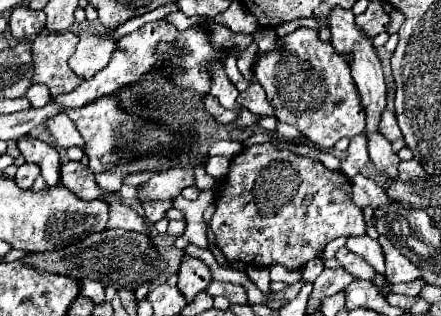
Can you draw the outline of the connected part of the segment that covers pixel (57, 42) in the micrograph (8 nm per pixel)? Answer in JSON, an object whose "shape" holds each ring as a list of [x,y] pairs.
{"shape":[[[65,31],[65,33],[39,33],[33,39],[33,63],[35,63],[33,81],[35,83],[45,83],[51,89],[51,97],[57,97],[61,93],[69,93],[83,81],[67,65],[67,59],[75,51],[77,41],[79,41],[79,37],[71,31]]]}

